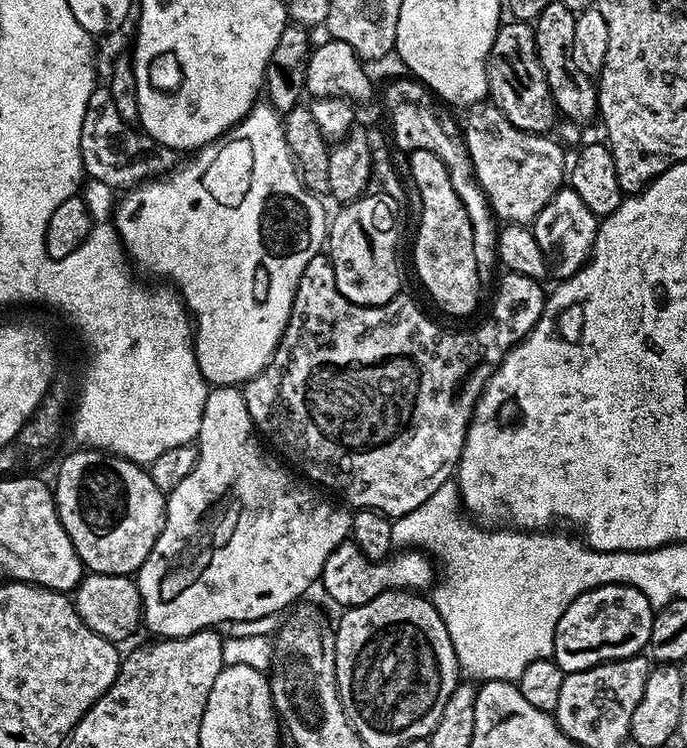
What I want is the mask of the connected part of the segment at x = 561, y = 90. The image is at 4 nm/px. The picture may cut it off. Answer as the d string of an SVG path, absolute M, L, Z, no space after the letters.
M549 2L542 14L534 21L536 49L550 86L552 101L556 103L559 113L569 121L584 126L587 120L596 120L598 116L598 88L592 80L576 65L572 57L572 47L576 44L577 13L566 10L562 2Z

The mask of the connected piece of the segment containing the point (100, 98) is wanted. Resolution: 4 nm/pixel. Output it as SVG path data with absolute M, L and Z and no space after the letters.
M98 86L90 94L90 102L86 106L86 118L82 118L82 138L80 139L80 153L84 163L84 171L89 177L93 176L100 184L108 188L127 190L145 183L161 174L167 173L170 163L164 155L165 149L152 140L143 131L126 123L122 114L118 114L118 106L114 106L114 98L107 86Z

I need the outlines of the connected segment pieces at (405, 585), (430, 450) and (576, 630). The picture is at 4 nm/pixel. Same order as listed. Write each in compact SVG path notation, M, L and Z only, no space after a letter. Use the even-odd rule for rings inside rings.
M351 539L342 541L330 558L326 558L326 566L322 566L318 581L319 587L324 587L325 594L340 604L341 609L362 606L370 602L370 598L378 598L378 594L393 590L411 590L420 594L431 589L433 583L434 564L427 552L400 550L387 560L371 560Z
M327 255L310 258L296 287L288 325L272 361L242 388L246 410L250 410L257 433L264 438L269 436L271 447L289 465L297 464L309 481L325 484L329 493L337 492L345 500L341 501L353 509L374 508L389 518L418 510L438 486L453 479L468 423L484 387L512 345L525 340L534 330L544 309L546 288L541 281L505 271L496 286L492 320L477 332L451 332L435 324L407 294L395 296L390 304L376 308L350 302L338 290ZM332 364L336 364L336 372L344 372L344 364L348 364L344 388L348 388L348 396L360 392L364 404L324 404L324 396L332 388L332 380L324 380L324 372L332 372ZM396 380L400 380L400 388L392 388Z
M607 584L584 592L558 618L551 659L567 674L609 664L611 660L639 656L650 642L653 615L646 594L628 584Z

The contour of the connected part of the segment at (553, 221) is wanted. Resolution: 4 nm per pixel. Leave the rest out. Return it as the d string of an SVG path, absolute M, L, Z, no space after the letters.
M570 186L562 187L554 194L554 198L539 212L530 227L534 238L538 238L538 246L542 246L549 273L553 277L556 275L557 281L570 279L592 257L598 217Z

